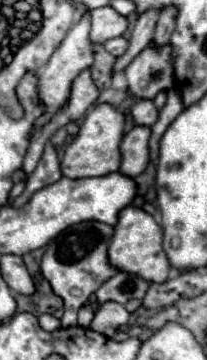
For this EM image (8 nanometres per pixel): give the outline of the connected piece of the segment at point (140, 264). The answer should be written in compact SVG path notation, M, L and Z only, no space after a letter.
M127 206L119 214L119 222L115 226L115 234L111 238L109 246L109 262L117 270L127 270L129 274L137 274L147 282L165 282L169 274L169 260L165 256L163 244L161 244L161 226L155 222L155 218L135 206Z

